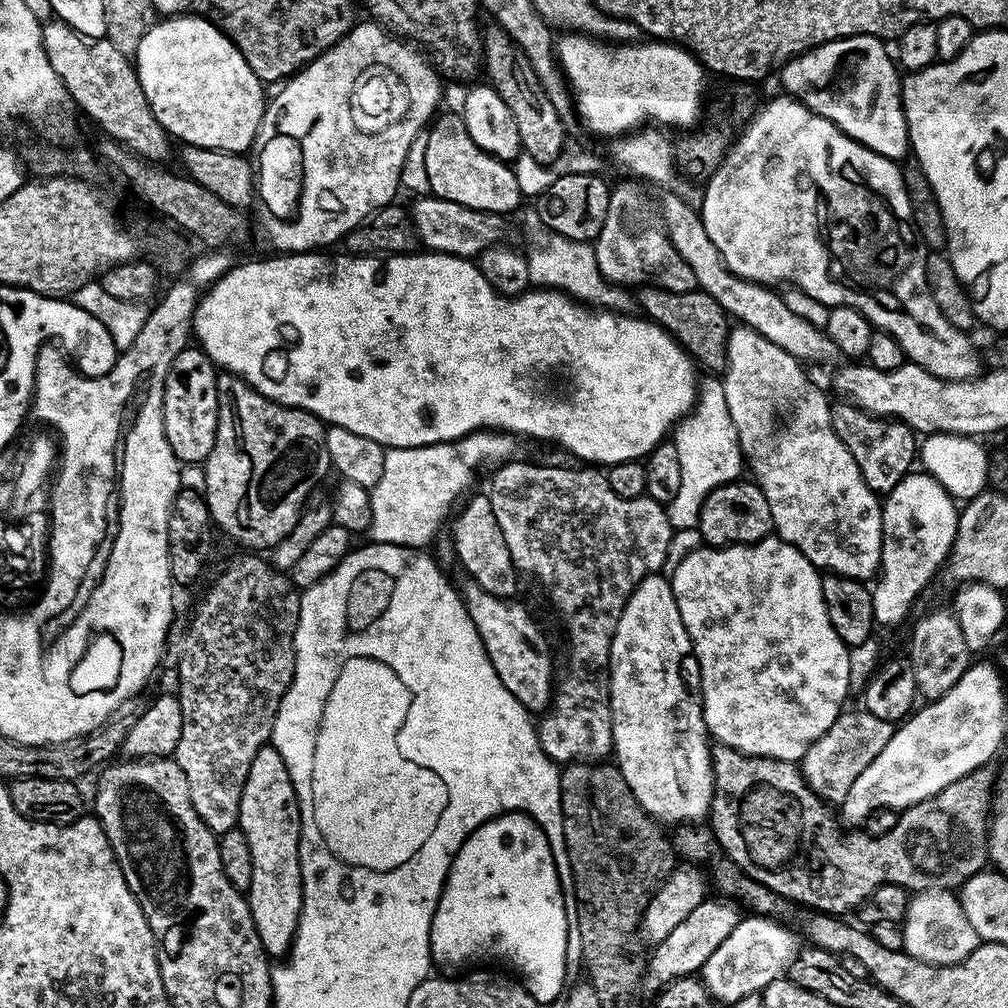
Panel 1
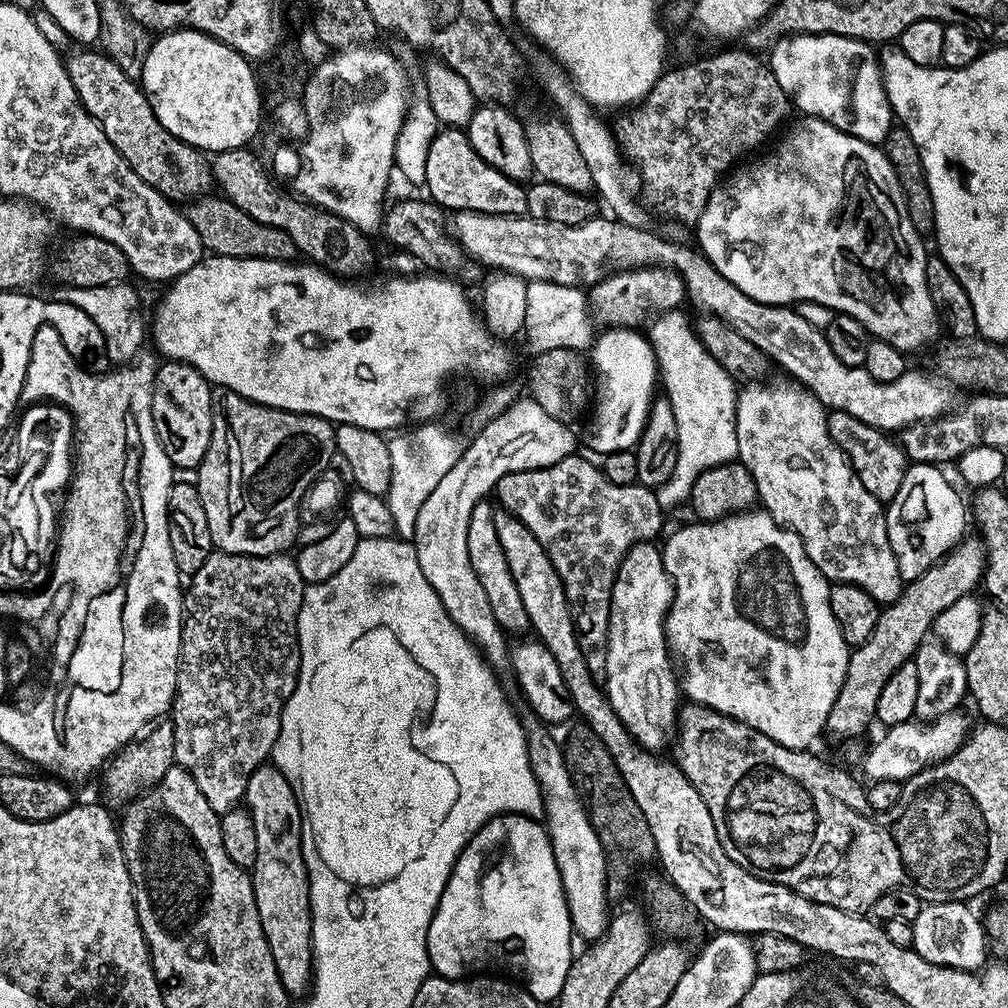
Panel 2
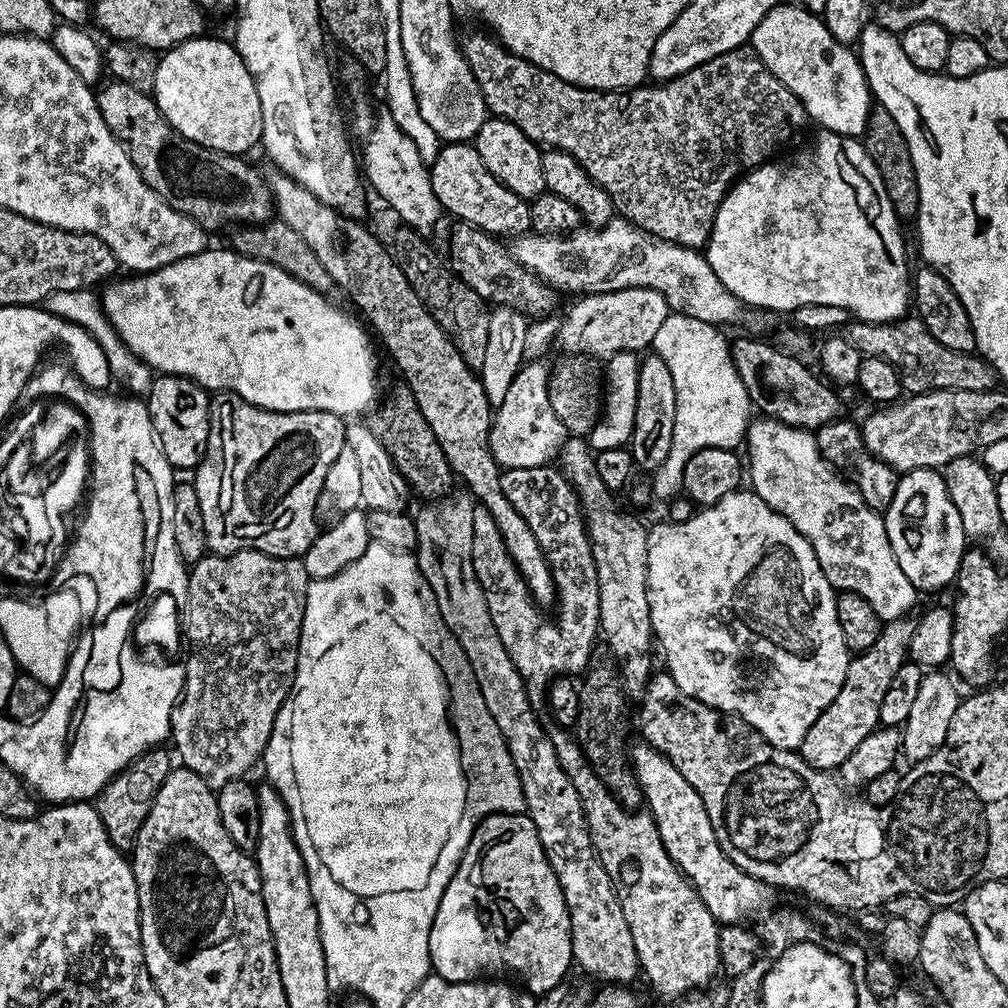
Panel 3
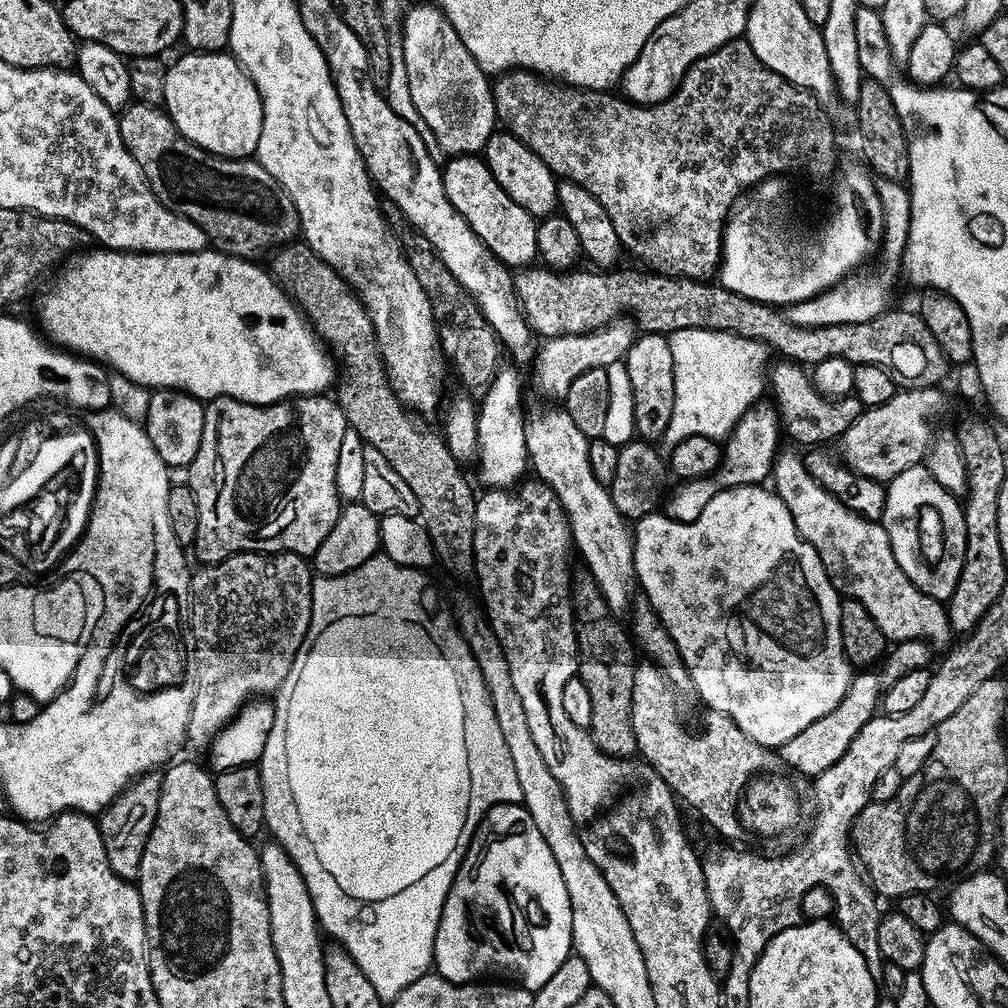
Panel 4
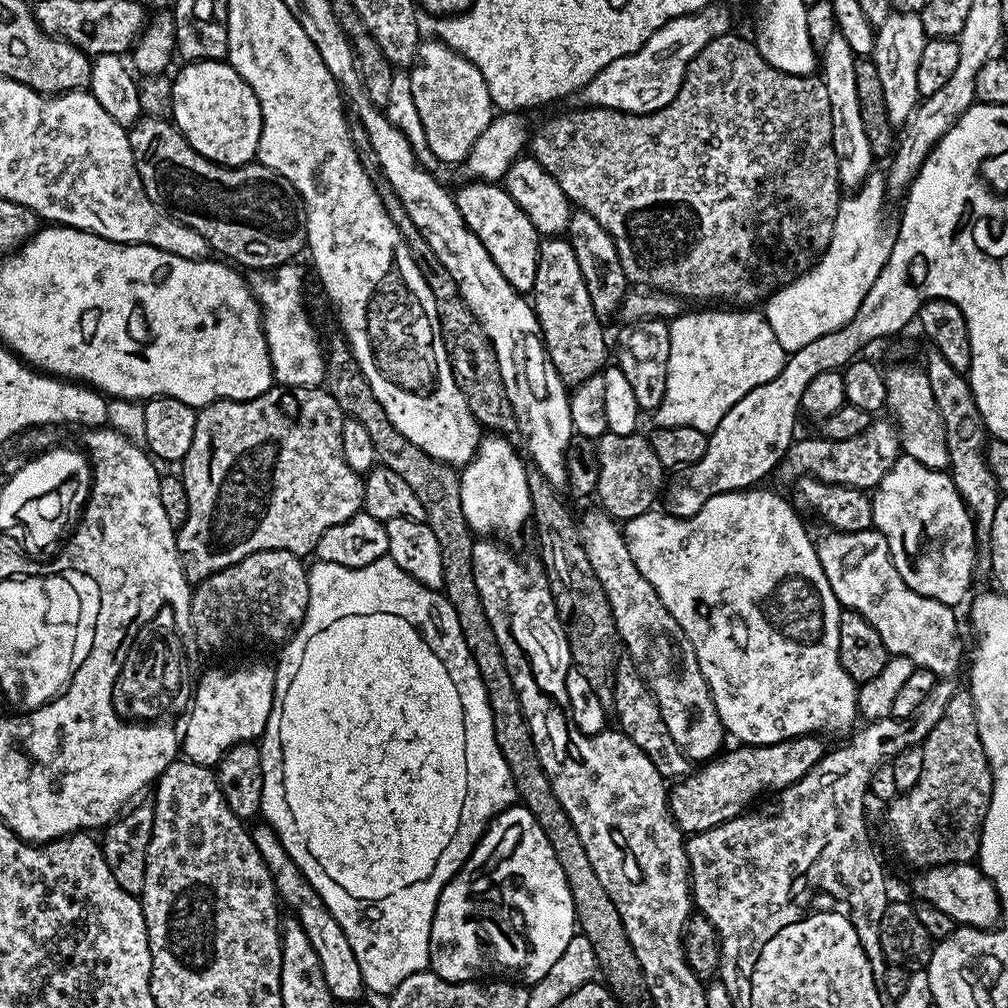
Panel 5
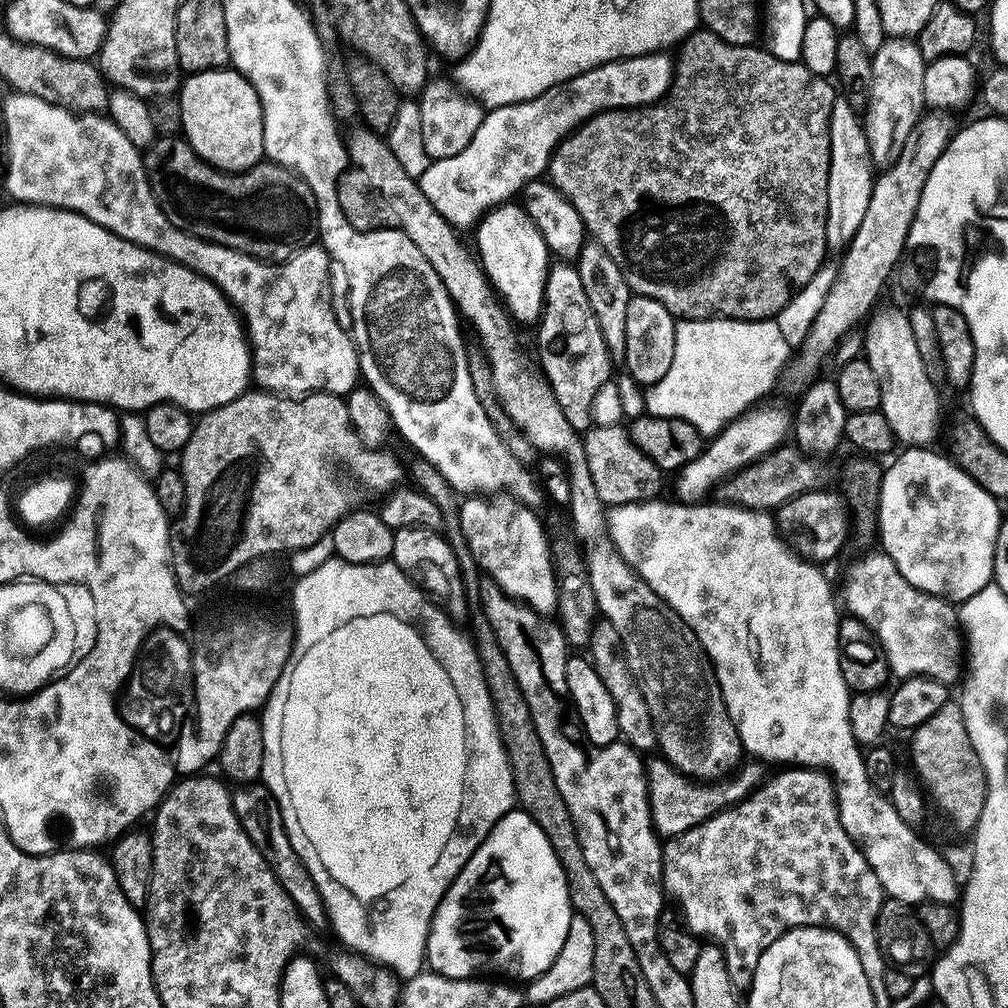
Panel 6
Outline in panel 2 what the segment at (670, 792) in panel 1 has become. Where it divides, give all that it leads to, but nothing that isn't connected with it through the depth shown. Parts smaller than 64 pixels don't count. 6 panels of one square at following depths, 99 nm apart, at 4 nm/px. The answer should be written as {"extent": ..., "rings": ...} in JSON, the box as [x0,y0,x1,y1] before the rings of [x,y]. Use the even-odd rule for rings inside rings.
{"extent":[602,542,682,750],"rings":[[[652,542],[635,544],[624,556],[616,571],[616,579],[612,581],[608,643],[602,663],[604,676],[608,679],[606,695],[610,706],[629,736],[644,750],[662,747],[668,731],[670,736],[678,724],[682,688],[668,650],[668,633],[664,630],[673,595],[672,581],[664,569],[661,549]]]}

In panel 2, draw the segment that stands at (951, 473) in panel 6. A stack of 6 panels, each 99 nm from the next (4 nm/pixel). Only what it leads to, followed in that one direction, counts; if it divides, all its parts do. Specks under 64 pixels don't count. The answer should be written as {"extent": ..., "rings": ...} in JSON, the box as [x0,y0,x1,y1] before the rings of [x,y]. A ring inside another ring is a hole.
{"extent":[886,463,966,581],"rings":[[[913,463],[904,472],[904,481],[895,500],[886,508],[892,553],[905,581],[914,580],[926,568],[931,568],[961,539],[966,520],[966,508],[960,505],[954,489],[935,464]]]}

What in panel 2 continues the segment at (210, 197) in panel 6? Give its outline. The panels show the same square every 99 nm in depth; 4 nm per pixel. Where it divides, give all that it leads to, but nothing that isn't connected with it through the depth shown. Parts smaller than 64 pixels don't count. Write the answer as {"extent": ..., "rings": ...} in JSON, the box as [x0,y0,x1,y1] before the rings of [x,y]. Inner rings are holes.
{"extent":[66,50,214,202],"rings":[[[96,50],[76,51],[80,52],[74,53],[66,60],[66,67],[74,82],[76,93],[80,95],[85,110],[102,126],[106,138],[110,138],[110,142],[114,142],[118,154],[122,154],[122,158],[126,158],[126,162],[132,167],[134,174],[138,174],[138,178],[142,178],[142,182],[154,186],[154,190],[158,190],[173,202],[181,202],[180,200],[188,202],[193,198],[209,195],[214,188],[209,157],[200,149],[190,146],[179,140],[174,134],[170,134],[170,130],[166,130],[162,126],[162,122],[158,122],[143,88],[133,77],[126,75],[107,54],[100,50],[97,52],[92,52]]]}

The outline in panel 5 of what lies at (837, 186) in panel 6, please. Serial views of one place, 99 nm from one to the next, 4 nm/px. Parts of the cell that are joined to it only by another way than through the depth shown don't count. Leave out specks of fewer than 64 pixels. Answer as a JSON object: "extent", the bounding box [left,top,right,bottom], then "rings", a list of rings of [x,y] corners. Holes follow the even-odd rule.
{"extent":[822,32,874,190],"rings":[[[840,32],[830,38],[822,50],[822,79],[826,86],[826,94],[830,94],[830,114],[832,115],[832,145],[838,158],[838,174],[840,183],[845,189],[856,190],[873,171],[874,157],[870,150],[870,142],[866,139],[866,130],[862,126],[862,114],[858,110],[858,85],[854,82],[854,70],[858,57],[854,50],[842,38]]]}

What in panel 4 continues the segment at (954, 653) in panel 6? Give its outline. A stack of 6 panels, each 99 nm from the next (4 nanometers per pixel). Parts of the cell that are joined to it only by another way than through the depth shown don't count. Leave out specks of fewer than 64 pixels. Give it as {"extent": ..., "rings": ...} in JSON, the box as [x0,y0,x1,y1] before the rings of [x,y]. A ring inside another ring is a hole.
{"extent":[770,450,953,646],"rings":[[[787,450],[777,455],[770,480],[776,496],[782,498],[786,510],[790,510],[800,537],[814,546],[837,592],[841,597],[862,602],[886,639],[890,642],[926,640],[932,646],[947,645],[953,639],[947,607],[918,590],[914,582],[906,578],[902,566],[898,566],[894,558],[883,523],[854,514],[854,510],[847,508],[837,496],[822,490],[822,486],[810,478],[803,459]]]}

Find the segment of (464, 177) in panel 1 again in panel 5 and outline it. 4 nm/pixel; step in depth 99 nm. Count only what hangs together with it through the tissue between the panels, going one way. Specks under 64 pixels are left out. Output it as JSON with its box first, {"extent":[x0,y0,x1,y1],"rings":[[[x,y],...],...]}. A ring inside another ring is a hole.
{"extent":[455,182,541,293],"rings":[[[480,182],[472,187],[476,188],[468,188],[461,196],[455,197],[466,226],[482,242],[482,246],[486,246],[490,258],[494,258],[494,266],[502,270],[502,278],[506,278],[506,282],[510,282],[517,292],[531,293],[538,270],[541,242],[536,228],[518,202],[514,202],[507,188],[496,182]]]}

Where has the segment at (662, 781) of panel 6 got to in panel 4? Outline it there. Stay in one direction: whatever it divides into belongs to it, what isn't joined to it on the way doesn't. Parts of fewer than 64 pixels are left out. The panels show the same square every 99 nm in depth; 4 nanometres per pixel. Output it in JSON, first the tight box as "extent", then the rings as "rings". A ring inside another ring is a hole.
{"extent":[778,671,882,778],"rings":[[[857,671],[853,675],[842,702],[838,702],[838,706],[834,706],[830,714],[822,714],[822,718],[810,722],[806,730],[794,734],[790,742],[779,745],[778,751],[782,762],[786,767],[791,768],[793,773],[809,778],[815,778],[826,770],[830,770],[830,766],[834,766],[834,762],[838,762],[838,758],[842,758],[842,754],[850,750],[850,742],[858,738],[862,726],[866,726],[866,722],[870,722],[873,716],[877,715],[881,700],[882,685],[879,671]]]}

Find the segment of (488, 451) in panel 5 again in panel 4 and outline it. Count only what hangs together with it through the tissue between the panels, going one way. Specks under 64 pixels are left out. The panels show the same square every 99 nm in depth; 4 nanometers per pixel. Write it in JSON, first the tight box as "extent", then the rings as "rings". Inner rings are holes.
{"extent":[478,366,529,490],"rings":[[[501,366],[497,370],[490,390],[478,404],[478,463],[480,462],[480,480],[484,483],[483,487],[488,490],[511,489],[511,484],[515,485],[525,475],[524,468],[526,472],[529,467],[528,451],[524,445],[526,416],[520,413],[520,376],[515,372],[517,369],[512,368]]]}

